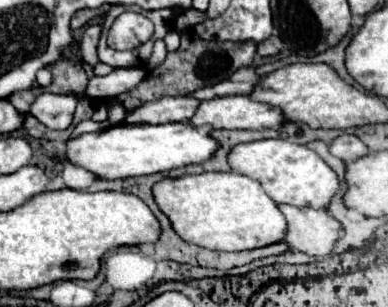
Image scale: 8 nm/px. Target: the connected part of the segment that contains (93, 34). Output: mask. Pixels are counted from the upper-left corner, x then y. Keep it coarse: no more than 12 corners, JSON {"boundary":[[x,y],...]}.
{"boundary":[[91,25],[85,29],[79,43],[83,61],[91,67],[99,63],[97,41],[101,27]]}

